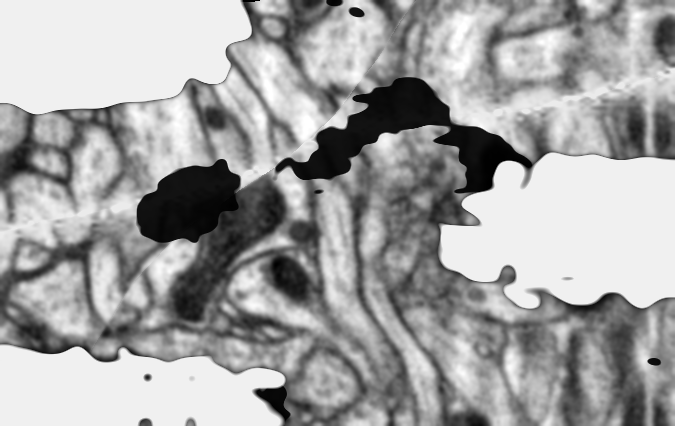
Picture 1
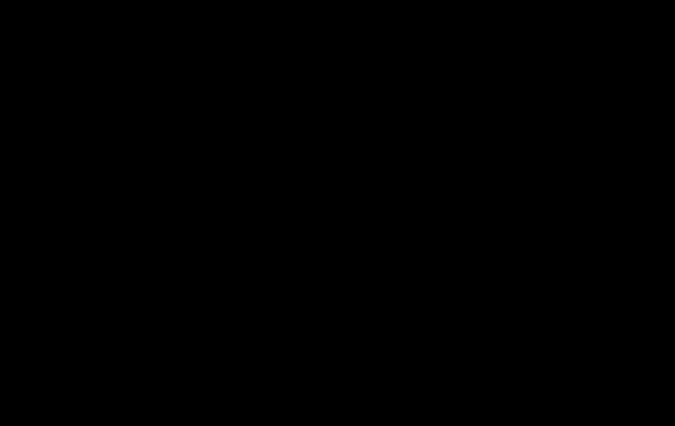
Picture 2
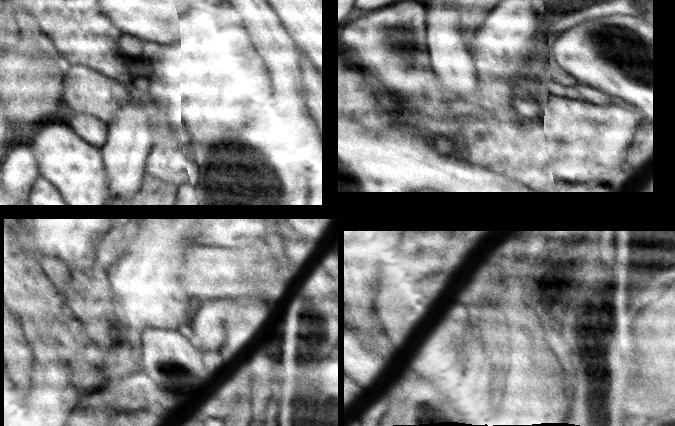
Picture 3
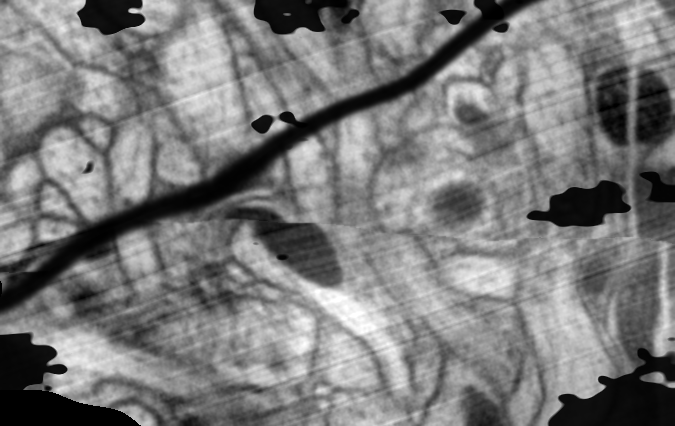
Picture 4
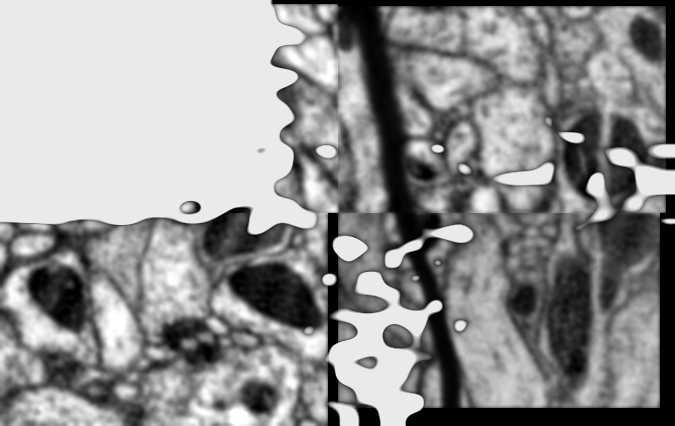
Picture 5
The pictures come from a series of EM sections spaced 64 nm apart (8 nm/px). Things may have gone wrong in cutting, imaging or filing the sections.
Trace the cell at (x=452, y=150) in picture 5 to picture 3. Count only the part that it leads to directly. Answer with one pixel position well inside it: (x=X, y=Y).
(x=209, y=323)

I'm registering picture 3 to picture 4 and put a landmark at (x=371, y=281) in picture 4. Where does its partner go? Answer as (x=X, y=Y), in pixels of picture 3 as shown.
(x=377, y=331)

